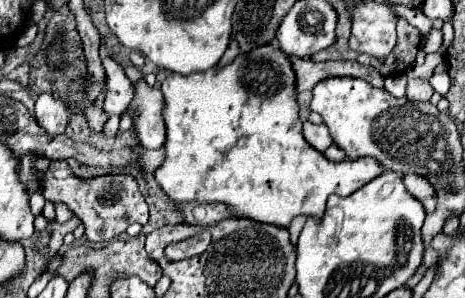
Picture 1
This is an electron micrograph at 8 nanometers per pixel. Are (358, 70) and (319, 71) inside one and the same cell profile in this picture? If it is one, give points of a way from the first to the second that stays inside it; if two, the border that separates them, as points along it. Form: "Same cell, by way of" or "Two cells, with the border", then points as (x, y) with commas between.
Same cell, by way of (338, 69)

